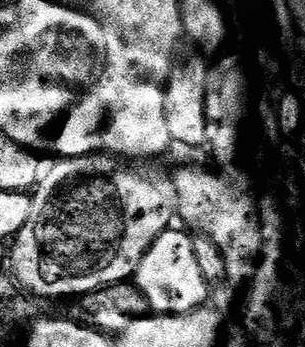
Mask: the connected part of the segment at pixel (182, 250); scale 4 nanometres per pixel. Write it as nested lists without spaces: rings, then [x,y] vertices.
[[[170,227],[157,236],[133,276],[133,283],[149,303],[150,310],[160,316],[192,313],[206,304],[209,282],[203,279],[196,262],[193,237],[183,231]]]

